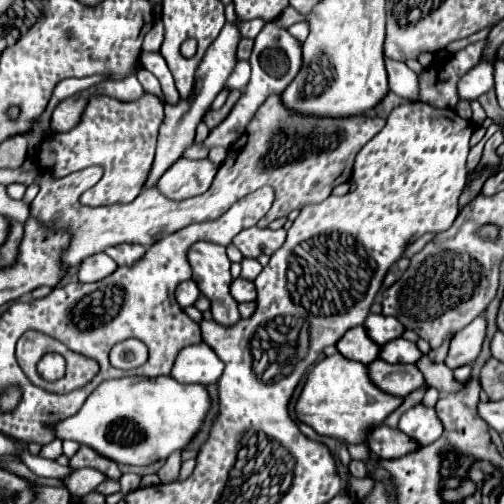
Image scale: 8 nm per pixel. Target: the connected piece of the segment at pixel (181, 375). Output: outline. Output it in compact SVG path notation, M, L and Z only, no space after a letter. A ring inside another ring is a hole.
M204 342L198 346L186 346L174 360L174 368L170 372L182 384L214 384L218 376L222 376L224 364Z

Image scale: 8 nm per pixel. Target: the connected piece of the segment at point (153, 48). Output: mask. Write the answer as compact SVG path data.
M156 20L152 30L146 34L144 38L144 44L142 44L142 50L144 52L158 52L160 46L162 46L162 40L164 40L164 28L162 28L162 20Z

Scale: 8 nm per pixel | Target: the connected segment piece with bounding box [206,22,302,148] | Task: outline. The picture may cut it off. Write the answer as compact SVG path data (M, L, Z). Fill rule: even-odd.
M268 22L260 30L260 34L254 38L250 66L252 66L252 78L250 78L248 86L244 88L242 98L236 102L236 106L232 108L228 118L220 126L210 130L210 136L206 138L208 148L212 148L212 146L230 148L230 144L234 144L240 138L240 134L248 126L248 120L256 114L260 104L270 94L282 94L286 90L286 86L296 78L296 74L298 74L298 70L302 66L302 44L298 40L294 40L284 28L278 28L274 22Z

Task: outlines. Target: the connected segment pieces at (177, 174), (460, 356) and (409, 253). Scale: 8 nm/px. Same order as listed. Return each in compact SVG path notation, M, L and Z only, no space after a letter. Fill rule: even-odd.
M178 158L158 180L158 190L170 200L186 200L190 196L200 196L210 188L216 176L216 166L204 160Z
M478 316L466 328L456 332L456 336L450 342L450 350L448 350L444 364L450 370L456 370L460 366L474 362L476 356L480 354L484 334L486 334L486 320L484 320L484 316Z
M430 233L422 235L420 238L416 239L414 242L407 246L402 257L411 258L413 255L420 252L423 249L423 247L433 238L434 236L432 236L432 234Z

